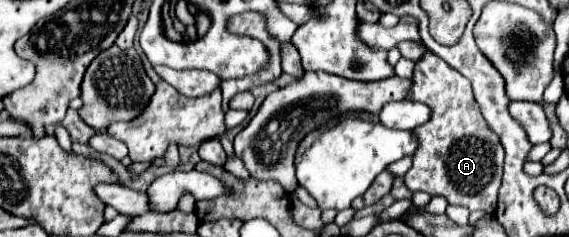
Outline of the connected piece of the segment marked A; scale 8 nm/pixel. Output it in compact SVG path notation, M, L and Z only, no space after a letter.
M425 51L415 65L413 89L409 89L407 99L429 105L431 117L425 125L419 125L413 131L419 147L413 155L413 167L405 175L405 185L411 191L443 195L449 205L463 205L469 211L481 209L483 213L495 213L503 173L503 147L499 137L481 117L469 81L453 67L445 65L441 57Z

